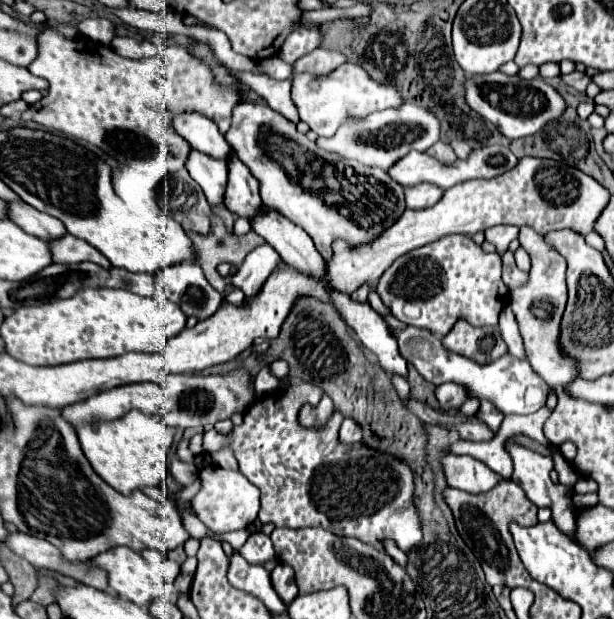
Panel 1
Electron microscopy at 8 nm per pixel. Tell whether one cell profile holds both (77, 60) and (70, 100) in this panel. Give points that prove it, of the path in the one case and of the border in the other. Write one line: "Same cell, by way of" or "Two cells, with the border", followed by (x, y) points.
Same cell, by way of (66, 101)

